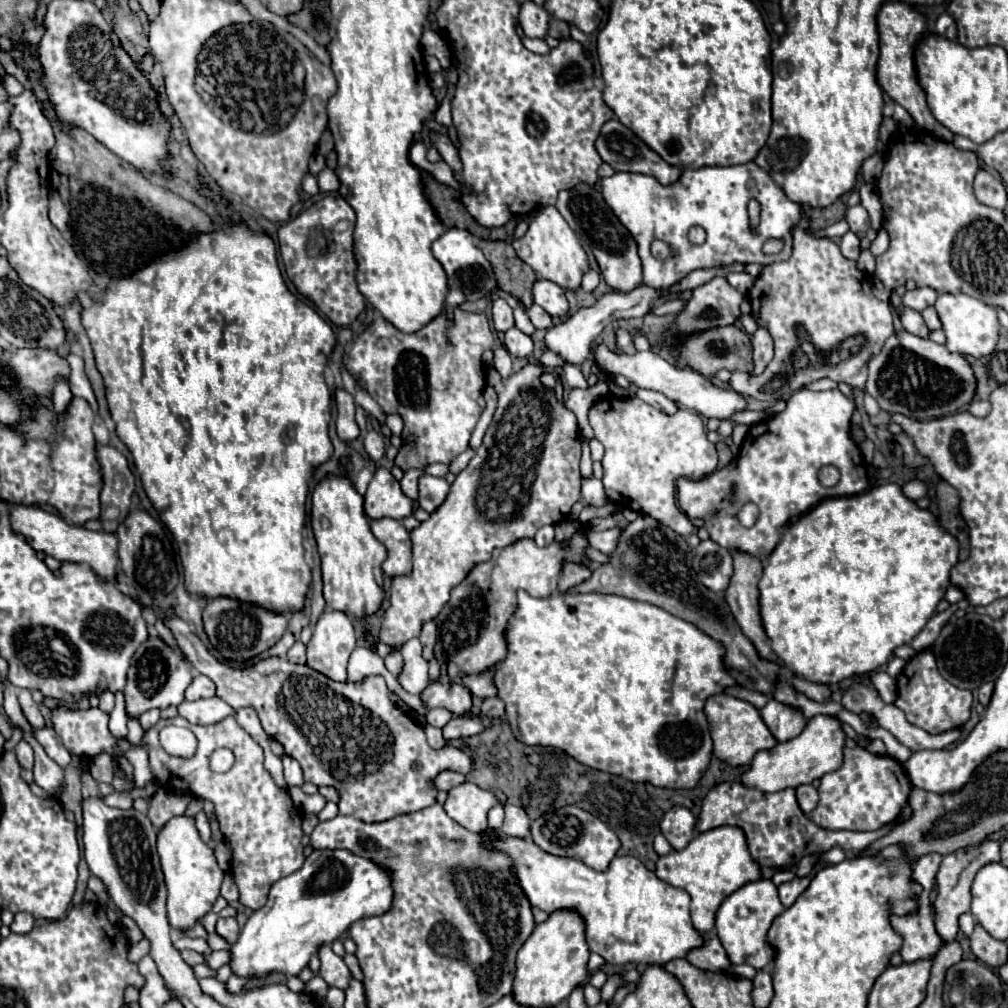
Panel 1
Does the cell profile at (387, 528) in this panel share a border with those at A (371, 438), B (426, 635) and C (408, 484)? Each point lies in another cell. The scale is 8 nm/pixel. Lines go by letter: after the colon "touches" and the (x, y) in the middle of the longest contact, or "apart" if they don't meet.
A: apart
B: apart
C: apart

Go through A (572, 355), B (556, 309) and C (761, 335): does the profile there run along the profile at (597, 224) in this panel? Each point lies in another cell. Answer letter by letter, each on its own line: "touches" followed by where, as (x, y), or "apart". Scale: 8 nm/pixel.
A: touches (626, 291)
B: apart
C: apart

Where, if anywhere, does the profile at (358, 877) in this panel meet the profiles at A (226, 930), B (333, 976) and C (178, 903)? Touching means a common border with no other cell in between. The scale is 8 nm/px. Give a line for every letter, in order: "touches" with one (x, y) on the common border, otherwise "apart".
A: touches (238, 936)
B: touches (323, 944)
C: apart

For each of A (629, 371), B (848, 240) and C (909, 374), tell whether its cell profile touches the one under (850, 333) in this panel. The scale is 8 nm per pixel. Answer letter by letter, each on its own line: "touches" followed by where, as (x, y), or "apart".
A: touches (735, 390)
B: touches (843, 254)
C: touches (872, 357)

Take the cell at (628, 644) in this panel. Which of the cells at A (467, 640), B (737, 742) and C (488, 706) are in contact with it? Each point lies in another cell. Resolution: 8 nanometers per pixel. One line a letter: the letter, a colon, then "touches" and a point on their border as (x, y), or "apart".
A: touches (513, 612)
B: touches (707, 720)
C: touches (503, 703)

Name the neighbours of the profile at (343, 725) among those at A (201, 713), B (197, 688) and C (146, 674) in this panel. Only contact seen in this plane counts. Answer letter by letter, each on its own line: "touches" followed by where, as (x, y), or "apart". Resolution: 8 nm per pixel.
A: touches (225, 701)
B: touches (209, 679)
C: touches (188, 660)

